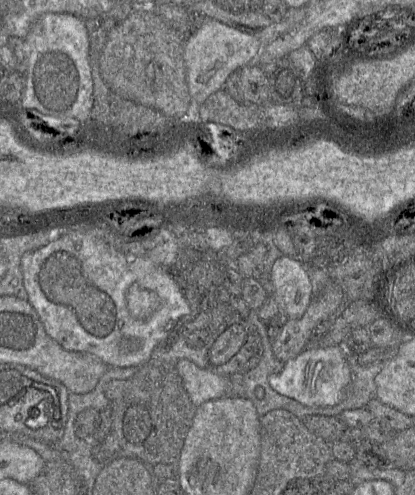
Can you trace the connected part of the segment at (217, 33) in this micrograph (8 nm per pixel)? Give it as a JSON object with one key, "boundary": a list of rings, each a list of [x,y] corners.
{"boundary":[[[215,19],[205,21],[194,33],[189,33],[183,46],[183,59],[191,100],[202,104],[211,94],[223,89],[231,73],[254,62],[262,45],[257,37]]]}

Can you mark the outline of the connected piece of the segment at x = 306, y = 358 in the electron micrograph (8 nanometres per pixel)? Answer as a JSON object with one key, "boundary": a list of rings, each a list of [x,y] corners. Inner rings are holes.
{"boundary":[[[344,346],[307,347],[297,357],[284,363],[280,373],[269,376],[269,385],[274,391],[309,407],[327,407],[340,403],[346,397],[350,384],[351,373]]]}

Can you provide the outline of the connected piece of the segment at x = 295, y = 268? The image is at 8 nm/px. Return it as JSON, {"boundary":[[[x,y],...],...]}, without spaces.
{"boundary":[[[282,255],[272,266],[271,278],[280,314],[287,319],[301,318],[312,296],[312,283],[306,266],[299,259]]]}

